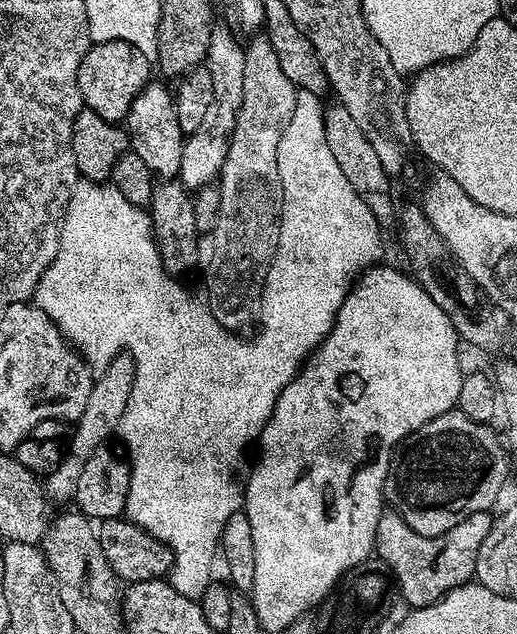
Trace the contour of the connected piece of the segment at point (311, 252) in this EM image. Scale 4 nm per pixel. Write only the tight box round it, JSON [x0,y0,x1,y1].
[33,92,383,600]

